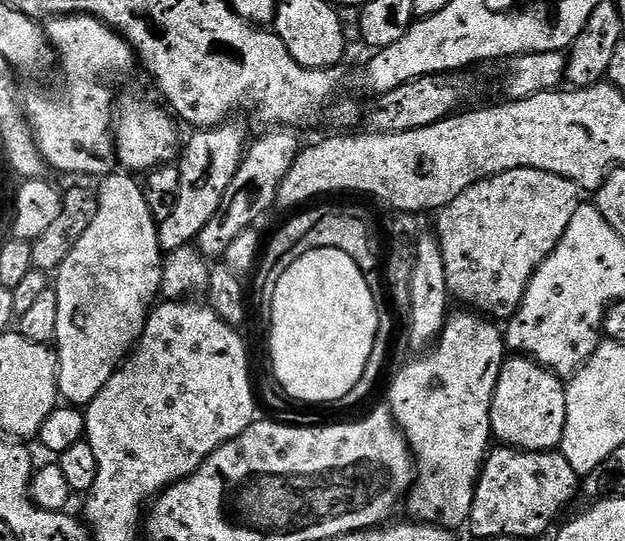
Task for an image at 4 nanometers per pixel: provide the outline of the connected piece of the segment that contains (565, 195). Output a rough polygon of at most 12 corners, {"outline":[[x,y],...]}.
{"outline":[[522,167],[437,212],[448,296],[510,319],[581,205]]}

